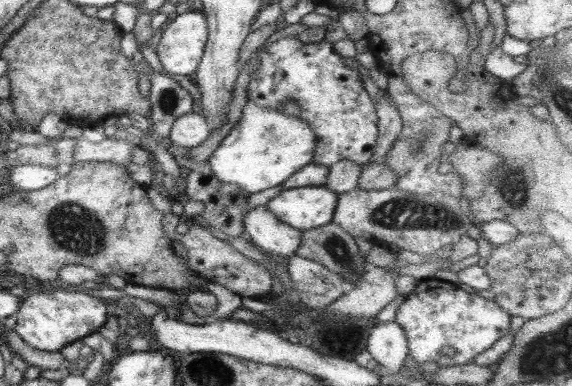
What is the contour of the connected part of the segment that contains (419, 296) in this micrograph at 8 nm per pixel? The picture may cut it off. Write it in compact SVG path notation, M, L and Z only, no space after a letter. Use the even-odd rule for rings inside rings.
M429 278L419 280L411 293L399 305L395 321L404 329L408 337L408 354L422 366L425 362L437 362L440 368L465 365L473 362L473 358L483 351L487 351L498 339L510 333L510 313L506 312L495 300L479 297L464 286L447 280ZM445 347L453 347L453 357L443 357L441 351Z

